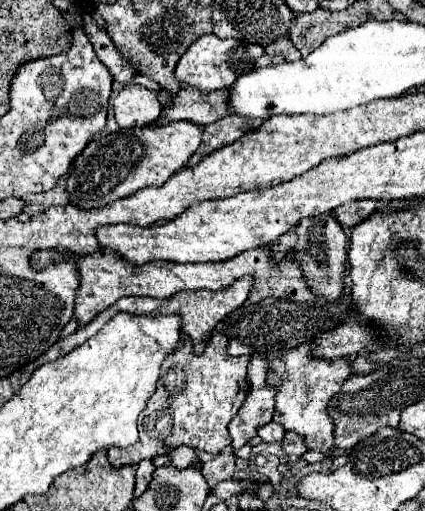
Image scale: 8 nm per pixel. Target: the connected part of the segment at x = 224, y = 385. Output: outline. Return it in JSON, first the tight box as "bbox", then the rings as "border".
{"bbox":[108,332,250,466],"border":[[[214,332],[202,354],[194,356],[190,340],[182,338],[180,348],[166,360],[168,364],[160,370],[156,392],[138,418],[140,440],[130,448],[110,448],[108,460],[112,466],[138,464],[144,458],[168,454],[182,444],[206,450],[208,454],[220,454],[232,442],[226,426],[248,396],[246,366],[250,356],[230,356],[226,352],[226,336]]]}

